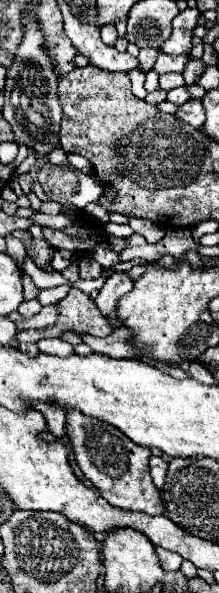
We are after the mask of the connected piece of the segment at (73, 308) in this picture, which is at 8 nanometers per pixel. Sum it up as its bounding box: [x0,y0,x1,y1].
[17,289,111,343]

